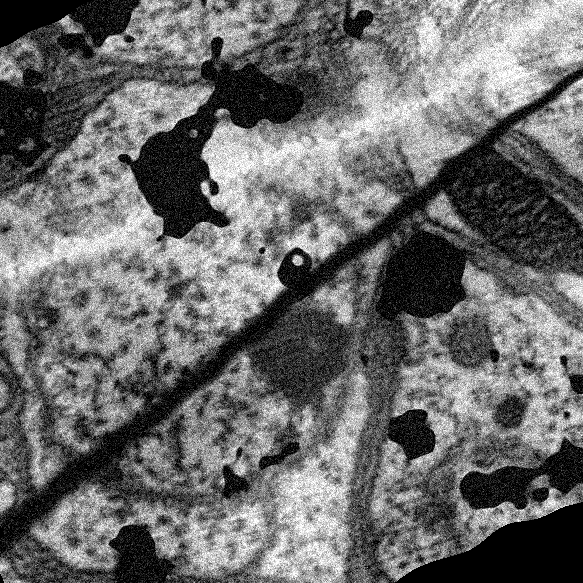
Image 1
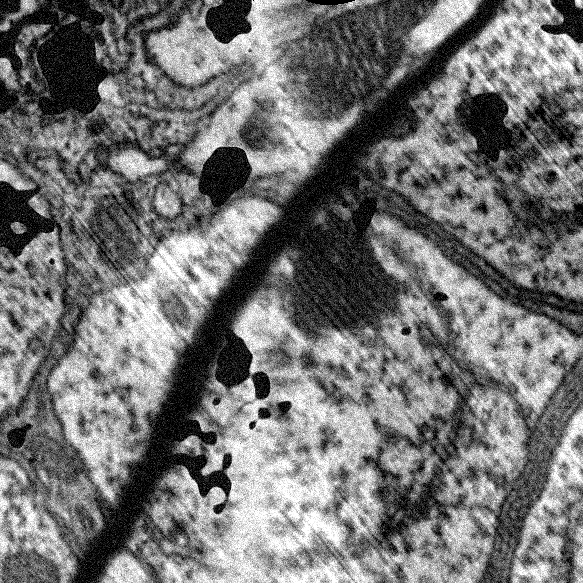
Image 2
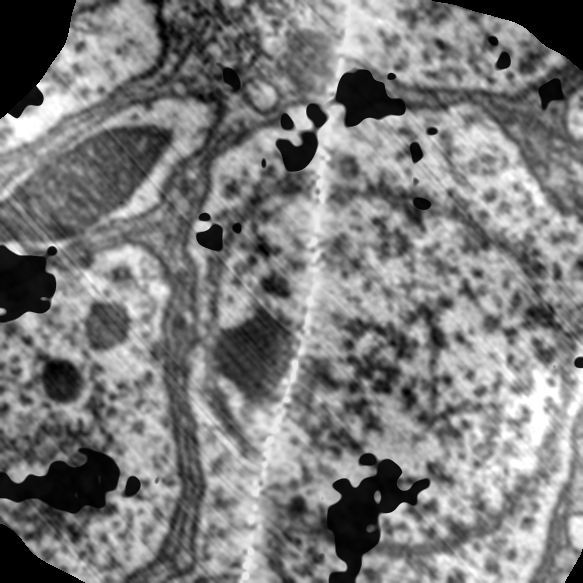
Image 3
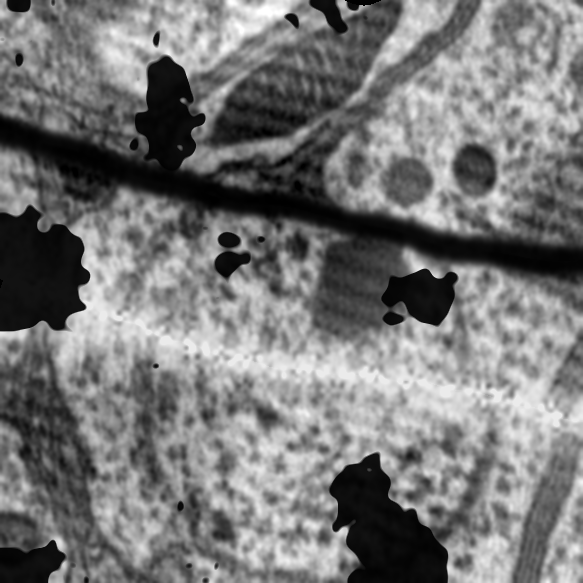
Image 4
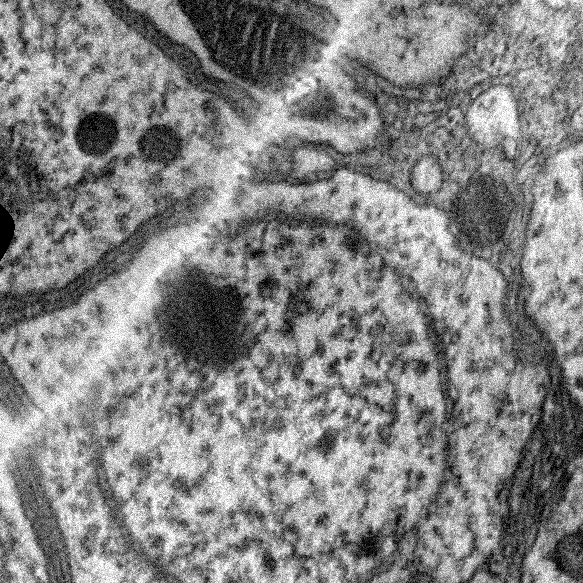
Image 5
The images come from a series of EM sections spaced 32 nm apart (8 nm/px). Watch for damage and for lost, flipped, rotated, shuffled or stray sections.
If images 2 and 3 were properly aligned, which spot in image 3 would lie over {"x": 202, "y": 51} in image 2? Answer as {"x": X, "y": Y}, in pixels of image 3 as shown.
{"x": 117, "y": 53}

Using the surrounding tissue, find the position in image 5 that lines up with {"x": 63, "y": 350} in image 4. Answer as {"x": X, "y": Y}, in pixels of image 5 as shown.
{"x": 531, "y": 388}

